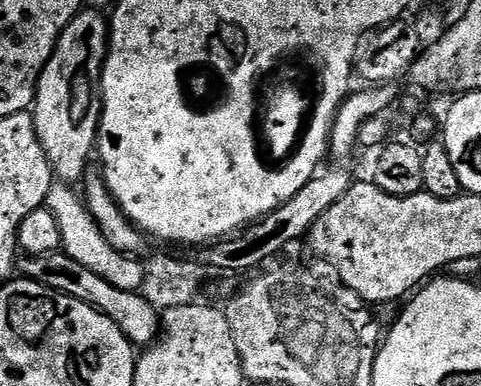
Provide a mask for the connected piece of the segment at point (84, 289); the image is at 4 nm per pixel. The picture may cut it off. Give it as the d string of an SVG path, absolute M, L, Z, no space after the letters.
M66 252L47 253L37 257L21 256L18 261L18 273L21 278L37 281L54 291L65 293L94 307L99 313L109 317L133 346L148 347L161 334L161 310L152 306L141 292L122 291L122 287L114 287L114 283L106 283L102 275L94 275L90 267L82 267L78 259L70 259L70 255Z

